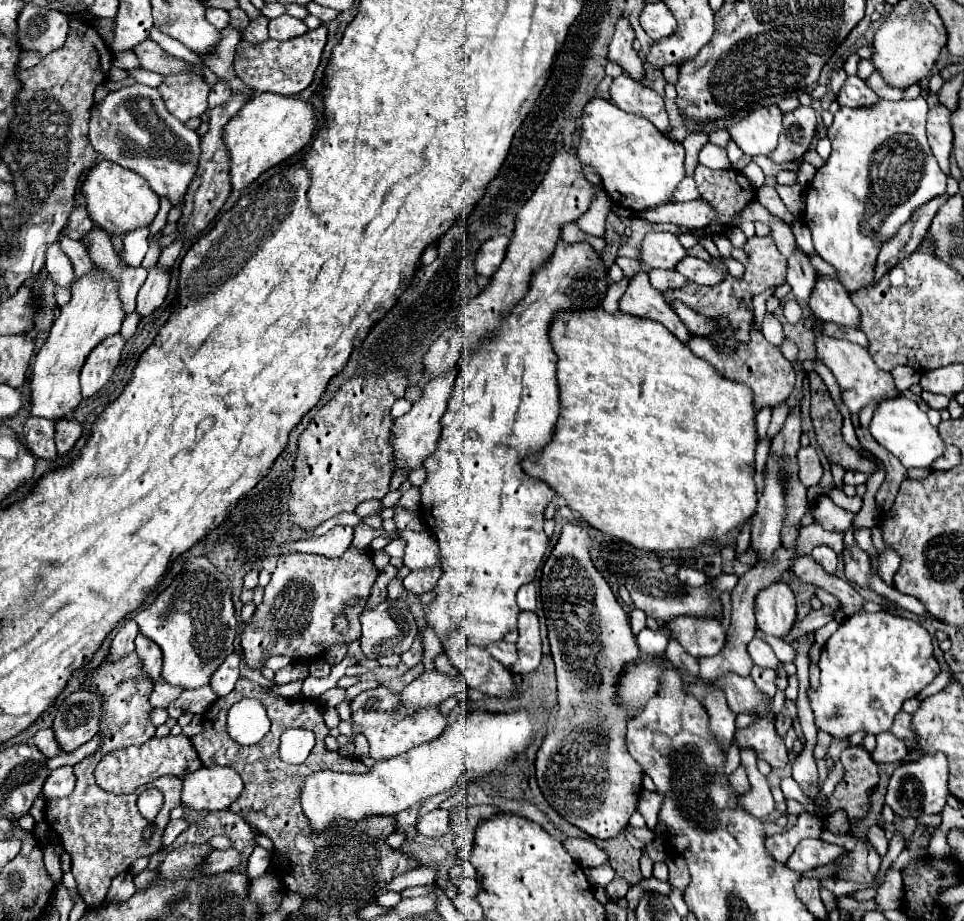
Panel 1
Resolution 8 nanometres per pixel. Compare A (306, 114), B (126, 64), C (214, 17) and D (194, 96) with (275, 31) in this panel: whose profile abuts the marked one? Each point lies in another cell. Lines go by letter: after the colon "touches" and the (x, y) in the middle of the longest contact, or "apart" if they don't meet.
A: apart
B: apart
C: apart
D: apart

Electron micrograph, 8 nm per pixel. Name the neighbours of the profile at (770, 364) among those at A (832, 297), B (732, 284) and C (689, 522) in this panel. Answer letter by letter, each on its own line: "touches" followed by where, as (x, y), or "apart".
A: apart
B: touches (748, 341)
C: touches (724, 376)

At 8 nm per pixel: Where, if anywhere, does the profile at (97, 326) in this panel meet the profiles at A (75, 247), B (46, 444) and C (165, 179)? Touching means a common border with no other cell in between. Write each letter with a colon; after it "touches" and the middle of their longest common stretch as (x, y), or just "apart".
A: touches (84, 273)
B: touches (43, 418)
C: apart

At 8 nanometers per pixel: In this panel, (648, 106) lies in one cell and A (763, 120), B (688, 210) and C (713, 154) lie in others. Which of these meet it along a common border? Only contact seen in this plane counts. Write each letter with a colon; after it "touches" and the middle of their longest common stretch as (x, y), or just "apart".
A: apart
B: apart
C: apart

